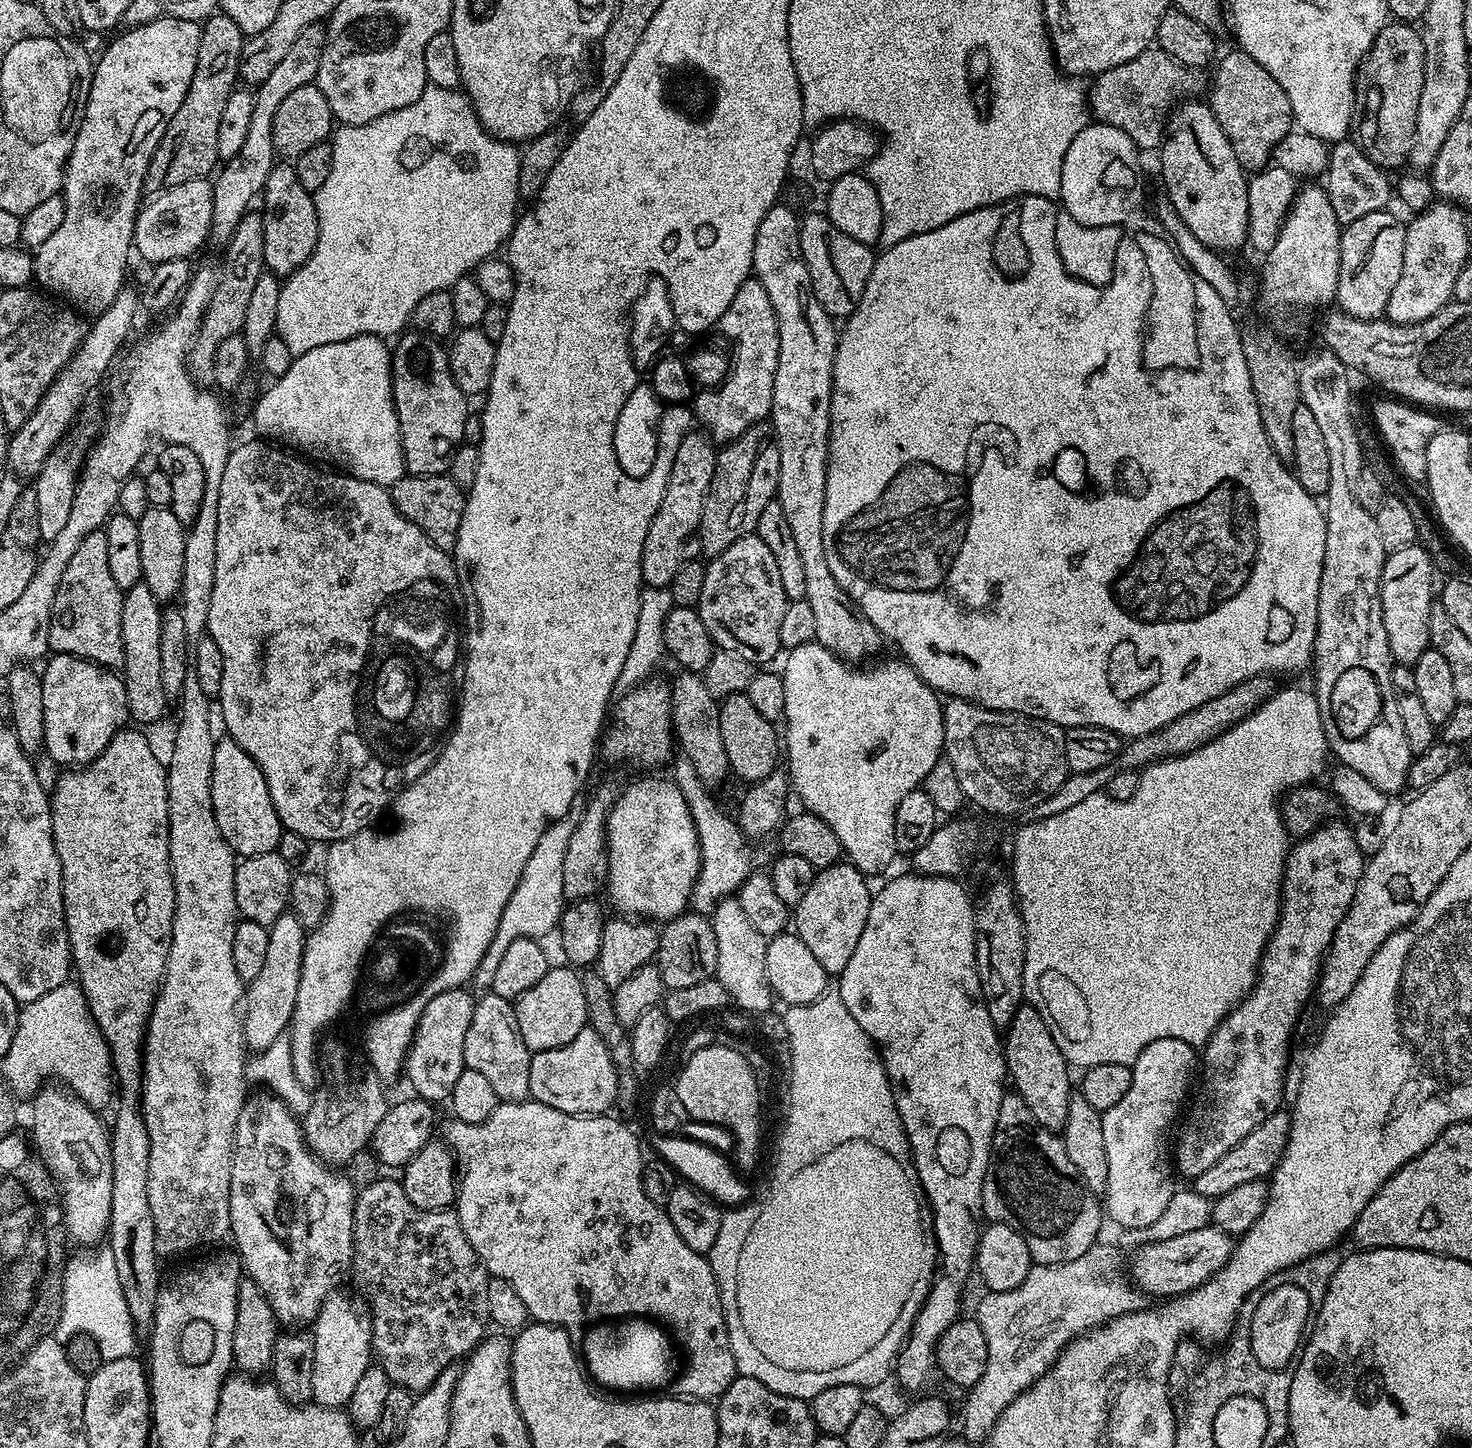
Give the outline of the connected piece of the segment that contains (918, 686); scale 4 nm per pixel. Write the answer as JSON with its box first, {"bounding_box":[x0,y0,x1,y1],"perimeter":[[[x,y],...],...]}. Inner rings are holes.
{"bounding_box":[782,643,944,878],"perimeter":[[[811,643],[806,646],[798,646],[791,649],[783,657],[784,668],[782,675],[786,686],[786,710],[784,711],[783,723],[788,724],[788,729],[783,729],[782,740],[786,745],[786,775],[790,781],[791,791],[801,800],[803,807],[809,812],[813,812],[834,834],[838,834],[841,853],[851,862],[851,864],[864,873],[869,878],[875,878],[879,872],[884,872],[892,864],[892,859],[898,856],[896,843],[894,842],[894,814],[898,810],[898,802],[906,798],[916,788],[921,787],[924,779],[936,768],[936,763],[941,763],[944,750],[944,710],[941,697],[936,689],[931,688],[919,674],[912,669],[907,660],[895,658],[888,660],[885,664],[876,664],[869,672],[859,672],[859,667],[853,666],[849,661],[840,660],[830,650],[826,650],[821,644]]]}

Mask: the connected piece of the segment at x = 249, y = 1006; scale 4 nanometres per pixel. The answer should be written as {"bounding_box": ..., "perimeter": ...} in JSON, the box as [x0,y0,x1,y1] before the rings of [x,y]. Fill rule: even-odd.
{"bounding_box":[242,910,306,1050],"perimeter":[[[289,910],[278,917],[275,924],[269,927],[268,933],[270,934],[270,943],[266,949],[266,959],[262,965],[262,971],[258,973],[258,978],[247,981],[242,1001],[244,1042],[252,1050],[271,1046],[274,1042],[278,1042],[280,1036],[289,1031],[294,1014],[294,1002],[298,1002],[298,978],[302,978],[302,954],[306,939],[306,930],[302,926],[302,922],[298,922],[298,918]]]}

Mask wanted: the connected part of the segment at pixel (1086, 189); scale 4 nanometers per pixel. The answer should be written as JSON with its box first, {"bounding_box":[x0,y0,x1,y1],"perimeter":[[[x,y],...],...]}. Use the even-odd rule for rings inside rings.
{"bounding_box":[1058,122,1191,275],"perimeter":[[[1090,122],[1075,135],[1069,149],[1066,150],[1058,197],[1061,207],[1082,225],[1118,225],[1125,236],[1133,236],[1138,229],[1142,229],[1156,241],[1158,250],[1165,251],[1176,263],[1178,270],[1191,275],[1191,267],[1186,258],[1180,254],[1179,248],[1167,230],[1141,209],[1144,192],[1140,182],[1138,155],[1140,155],[1139,149],[1125,131],[1109,124]]]}

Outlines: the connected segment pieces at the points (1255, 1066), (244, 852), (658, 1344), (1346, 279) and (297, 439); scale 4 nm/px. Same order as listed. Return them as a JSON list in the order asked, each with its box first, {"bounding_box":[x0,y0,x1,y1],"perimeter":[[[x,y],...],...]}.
[{"bounding_box":[1174,822,1366,1178],"perimeter":[[[1329,822],[1323,828],[1319,828],[1316,832],[1311,832],[1309,836],[1297,839],[1295,843],[1289,847],[1288,861],[1284,864],[1284,878],[1280,890],[1280,917],[1276,923],[1276,929],[1272,932],[1272,937],[1268,940],[1268,945],[1264,947],[1264,953],[1260,959],[1260,967],[1256,969],[1256,984],[1249,990],[1244,999],[1224,1017],[1219,1026],[1214,1030],[1214,1034],[1208,1039],[1207,1044],[1202,1048],[1202,1072],[1204,1068],[1204,1077],[1200,1080],[1200,1093],[1196,1096],[1196,1101],[1187,1109],[1186,1115],[1183,1117],[1182,1123],[1179,1125],[1180,1133],[1174,1136],[1174,1168],[1177,1173],[1180,1172],[1187,1178],[1194,1178],[1198,1174],[1202,1174],[1202,1170],[1207,1170],[1209,1166],[1214,1166],[1214,1162],[1218,1162],[1218,1158],[1222,1158],[1222,1154],[1226,1154],[1230,1150],[1234,1150],[1234,1146],[1238,1146],[1238,1142],[1242,1142],[1242,1138],[1246,1138],[1246,1134],[1250,1134],[1250,1130],[1254,1130],[1254,1126],[1258,1126],[1268,1115],[1277,1111],[1281,1107],[1280,1099],[1284,1096],[1284,1071],[1288,1068],[1288,1047],[1292,1044],[1292,1035],[1296,1032],[1296,1023],[1300,1020],[1300,1015],[1304,1012],[1304,1007],[1308,1004],[1308,999],[1313,999],[1314,993],[1318,988],[1318,981],[1324,963],[1324,957],[1328,955],[1328,948],[1332,944],[1334,934],[1338,930],[1338,926],[1342,922],[1342,918],[1346,914],[1346,910],[1350,910],[1350,902],[1354,902],[1354,894],[1358,890],[1358,882],[1364,873],[1366,857],[1363,852],[1358,850],[1358,842],[1356,841],[1356,833],[1351,827],[1343,828],[1337,822]]]},{"bounding_box":[210,738,282,857],"perimeter":[[[227,738],[217,739],[214,746],[210,798],[218,830],[222,830],[222,838],[226,838],[226,842],[237,857],[266,854],[276,850],[282,825],[274,810],[274,802],[270,802],[270,790],[266,786],[266,778],[262,778],[258,762],[254,762],[254,758],[246,754],[246,750],[238,746],[238,742]]]},{"bounding_box":[580,1317,673,1390],"perimeter":[[[643,1317],[625,1319],[616,1328],[608,1324],[611,1323],[602,1322],[589,1327],[580,1345],[585,1369],[599,1387],[612,1390],[654,1390],[673,1381],[673,1345],[661,1325]]]},{"bounding_box":[1336,210,1406,320],"perimeter":[[[1392,210],[1366,214],[1366,218],[1358,218],[1358,222],[1350,222],[1340,233],[1340,265],[1338,266],[1338,290],[1336,304],[1339,311],[1356,320],[1378,320],[1384,316],[1386,302],[1390,302],[1390,294],[1398,283],[1398,274],[1402,274],[1402,254],[1406,224],[1392,213]]]},{"bounding_box":[252,336,402,486],"perimeter":[[[355,336],[354,338],[346,338],[342,342],[330,342],[326,346],[314,346],[314,350],[306,350],[306,354],[295,357],[290,370],[286,370],[286,374],[275,377],[272,385],[261,394],[260,401],[256,404],[256,413],[253,414],[252,420],[256,423],[257,430],[261,432],[259,435],[275,442],[277,445],[287,446],[289,449],[295,450],[313,461],[324,462],[320,460],[333,460],[334,463],[341,464],[341,466],[336,466],[343,469],[347,475],[356,476],[359,480],[369,480],[375,484],[385,486],[395,484],[398,479],[398,473],[402,468],[400,427],[396,417],[396,407],[392,401],[392,353],[389,345],[386,346],[384,344],[387,343],[378,336]]]}]

